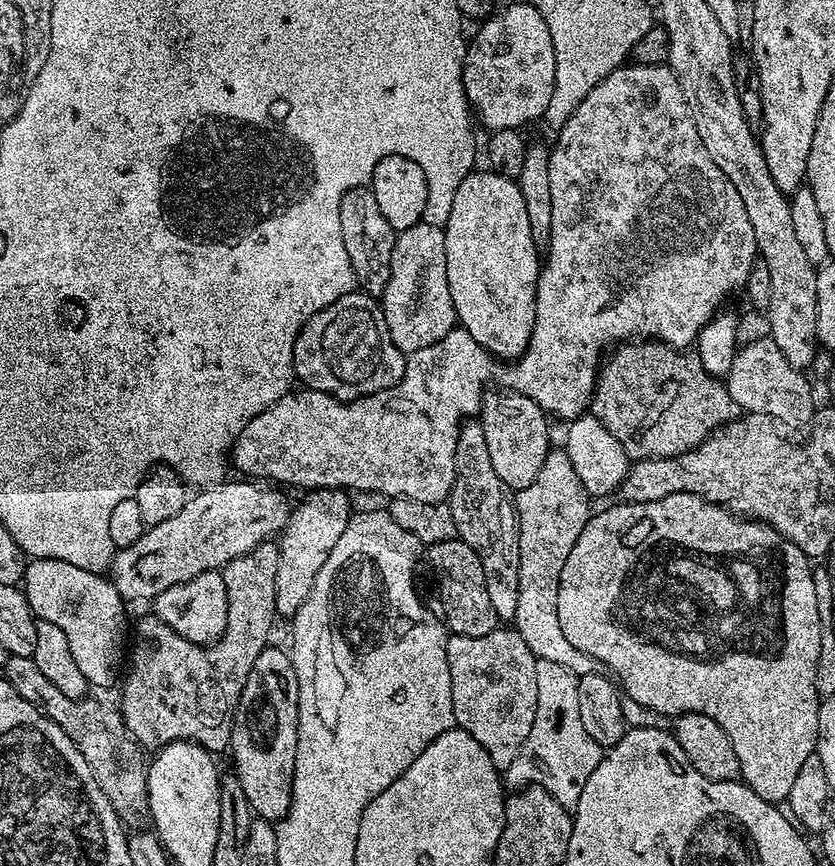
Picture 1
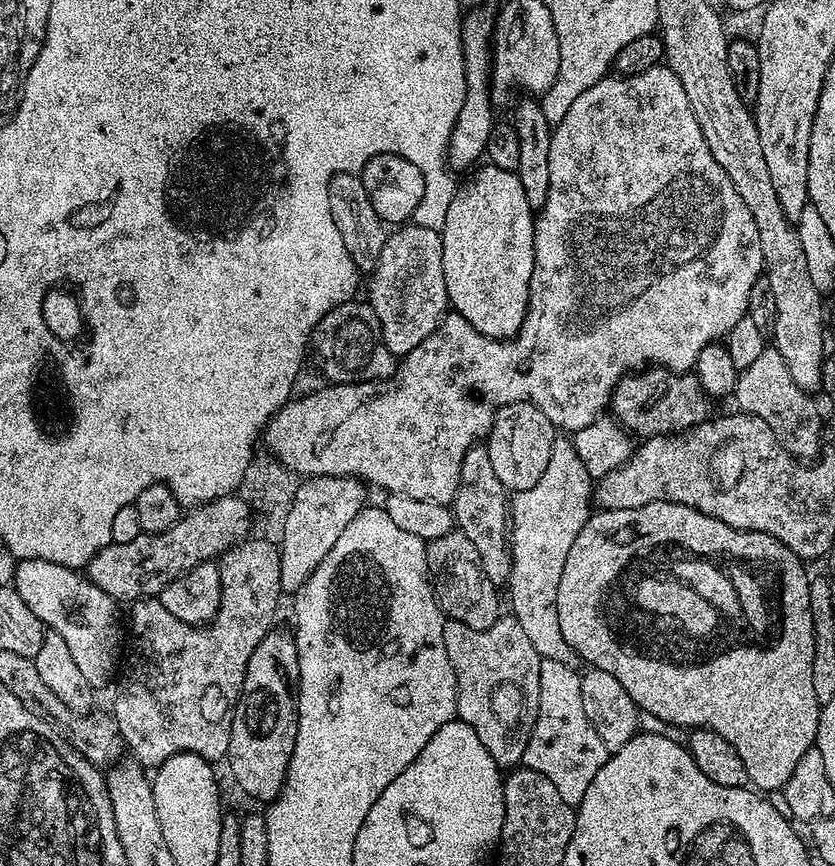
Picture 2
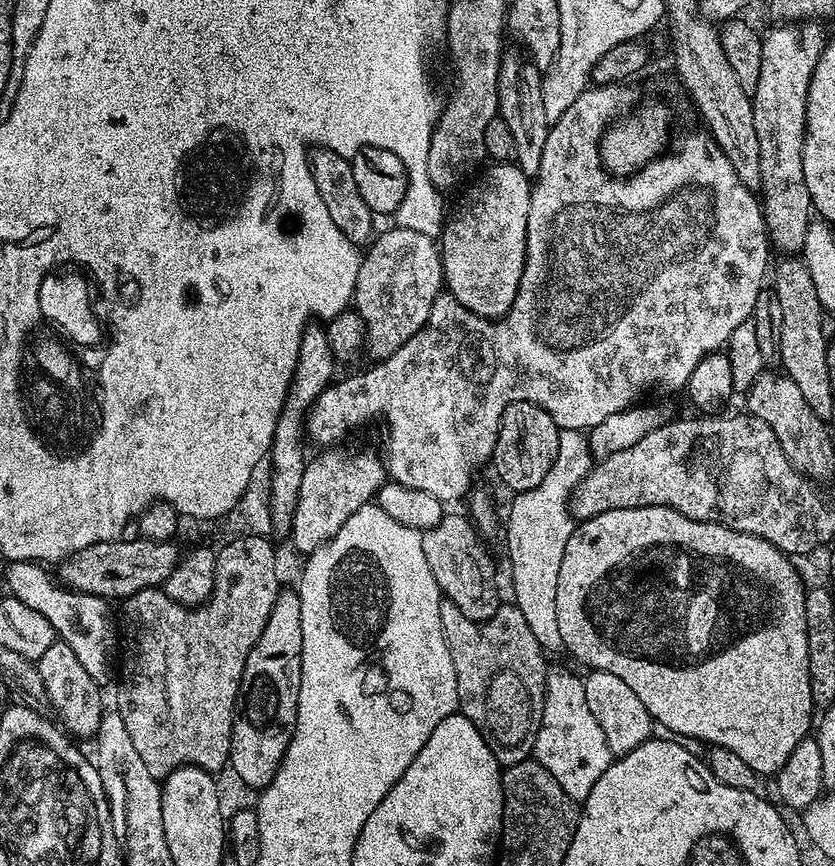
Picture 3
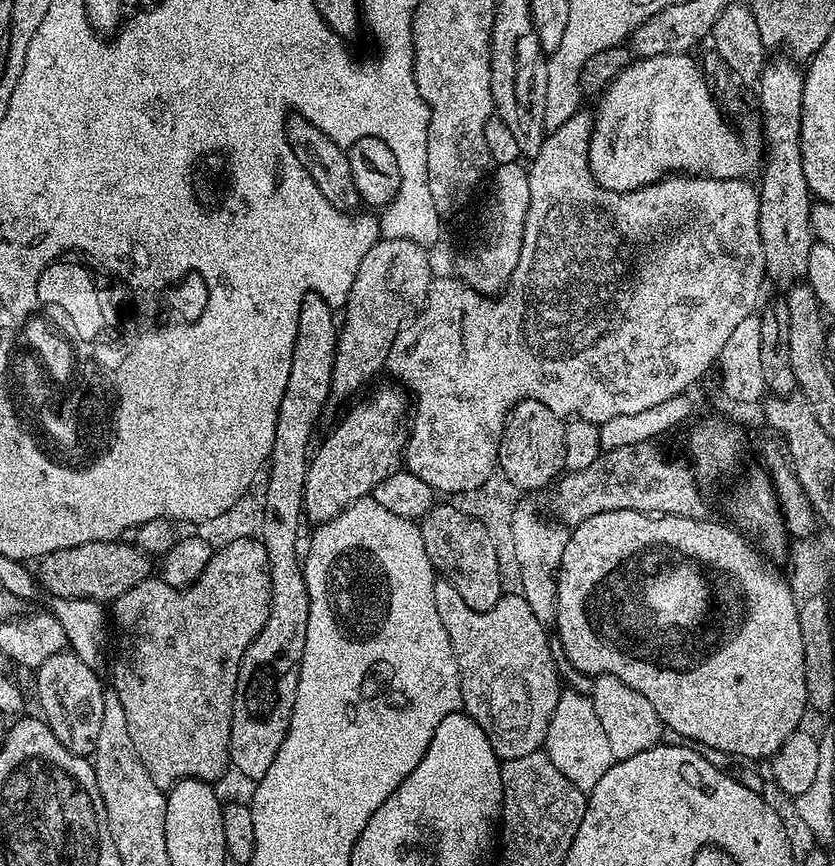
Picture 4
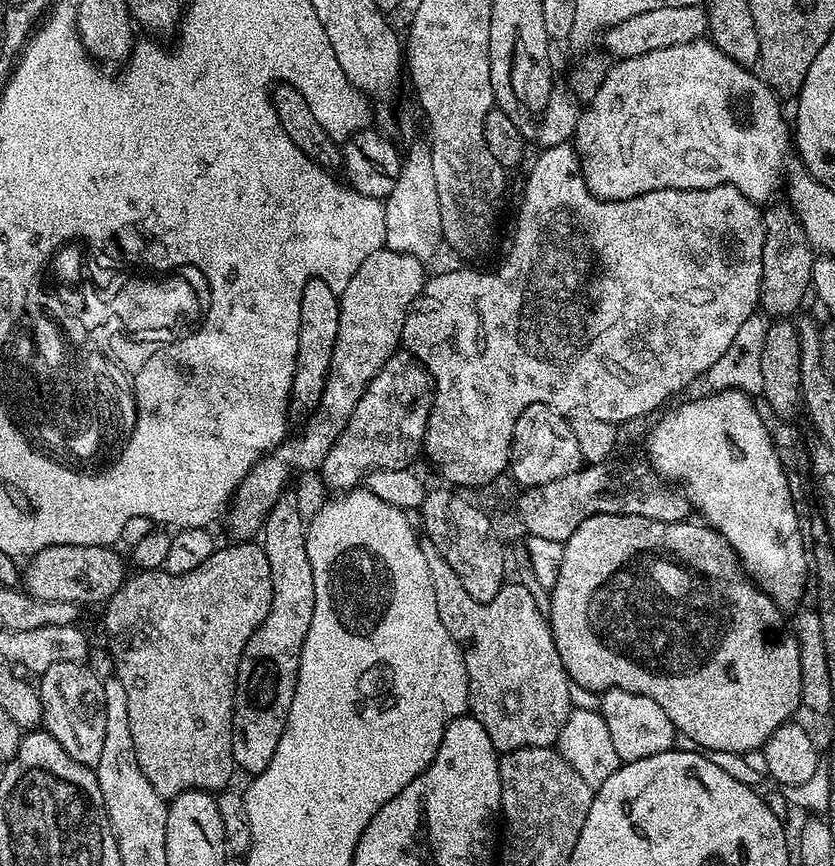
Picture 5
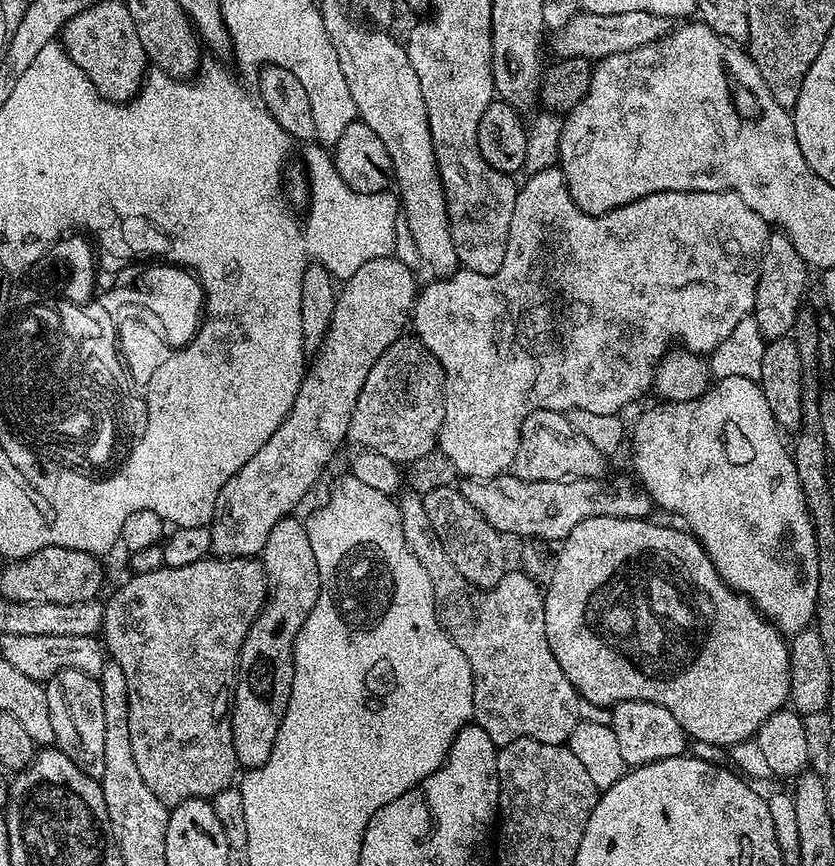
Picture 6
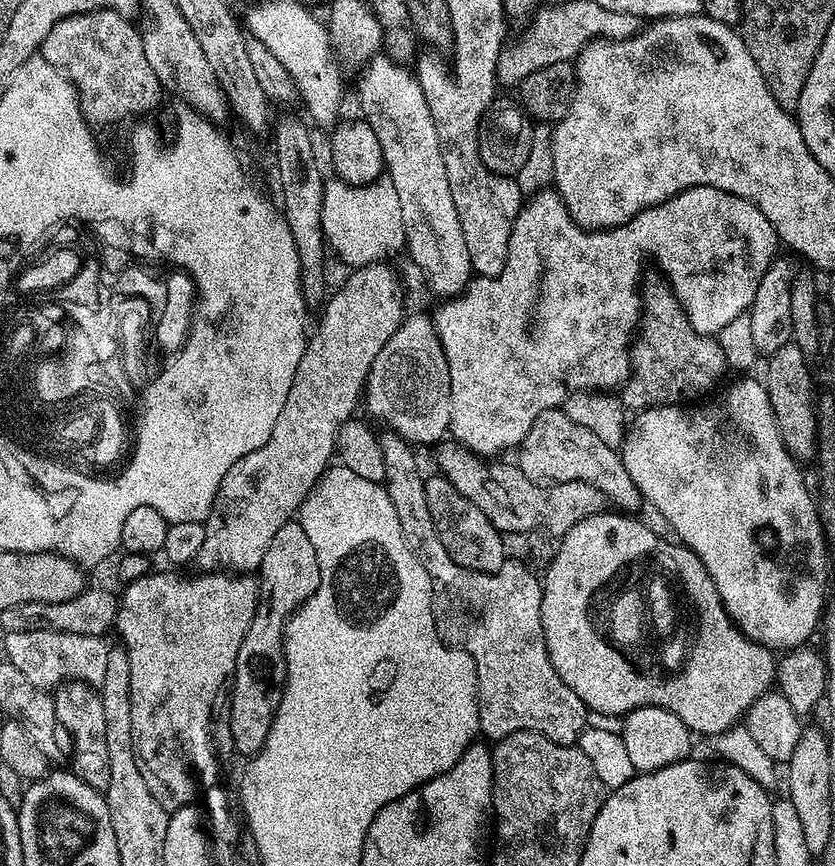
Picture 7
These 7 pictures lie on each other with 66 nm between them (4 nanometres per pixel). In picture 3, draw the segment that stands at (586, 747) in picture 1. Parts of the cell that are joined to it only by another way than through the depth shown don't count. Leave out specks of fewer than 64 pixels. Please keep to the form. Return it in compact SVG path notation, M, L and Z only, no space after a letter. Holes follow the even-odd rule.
M552 666L547 669L541 724L531 755L554 774L558 786L566 790L573 802L583 802L590 790L594 790L594 782L598 782L612 765L614 757L610 746L606 746L606 734L602 734L602 726L598 726L586 703L584 681L568 668Z

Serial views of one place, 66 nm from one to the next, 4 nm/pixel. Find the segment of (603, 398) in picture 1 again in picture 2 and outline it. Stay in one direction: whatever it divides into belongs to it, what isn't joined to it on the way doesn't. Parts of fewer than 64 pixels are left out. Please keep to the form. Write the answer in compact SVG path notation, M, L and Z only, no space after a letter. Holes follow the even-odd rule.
M649 366L639 372L629 372L621 378L618 386L612 391L610 412L633 437L647 438L687 433L689 428L709 419L708 404L710 405L710 397L702 390L698 378L692 372L671 372L668 368Z

